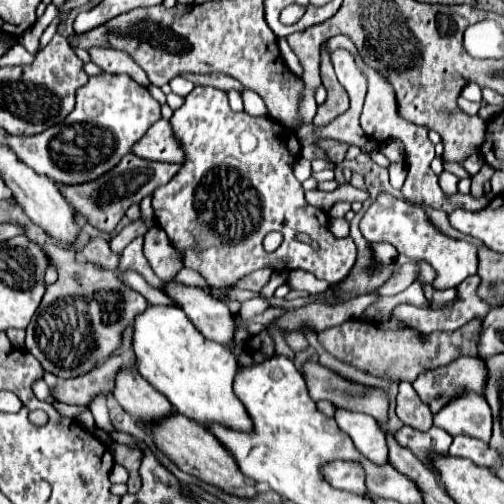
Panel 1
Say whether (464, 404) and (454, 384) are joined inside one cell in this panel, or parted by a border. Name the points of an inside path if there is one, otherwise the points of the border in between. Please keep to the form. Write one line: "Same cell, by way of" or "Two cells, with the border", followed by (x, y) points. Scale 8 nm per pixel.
Two cells, with the border (434, 414), (441, 412), (459, 395), (472, 392), (472, 394), (484, 397)

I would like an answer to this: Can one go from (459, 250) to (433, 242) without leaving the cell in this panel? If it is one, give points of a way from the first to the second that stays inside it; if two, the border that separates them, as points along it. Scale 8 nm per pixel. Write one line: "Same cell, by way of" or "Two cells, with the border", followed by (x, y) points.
Same cell, by way of (446, 246)

